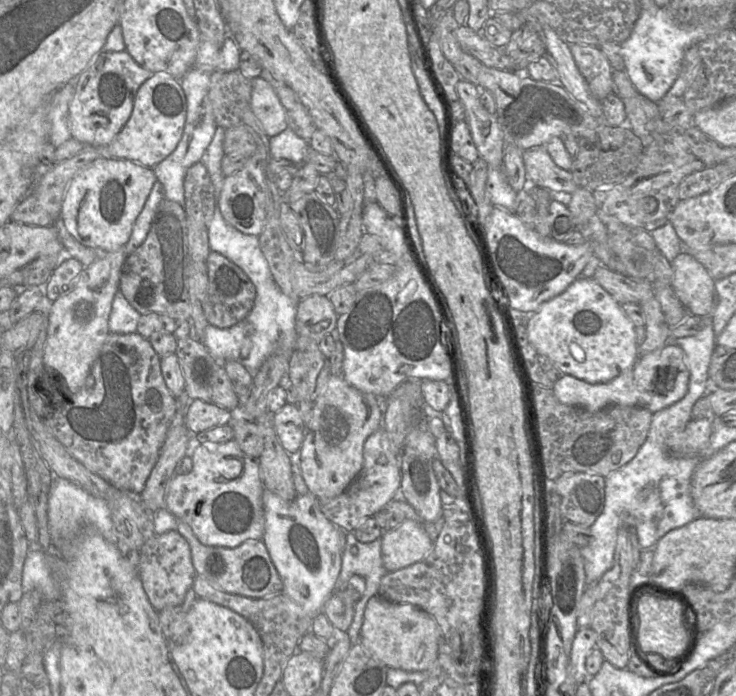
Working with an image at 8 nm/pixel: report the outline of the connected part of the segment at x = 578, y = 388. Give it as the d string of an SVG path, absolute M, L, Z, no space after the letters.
M666 344L657 351L640 353L635 364L606 383L588 383L572 375L562 375L552 390L563 404L587 411L598 411L608 406L641 406L656 413L681 400L688 390L689 369L683 349Z

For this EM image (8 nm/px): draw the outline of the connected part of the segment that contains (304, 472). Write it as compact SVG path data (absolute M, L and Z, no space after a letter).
M330 375L312 405L310 421L300 453L301 475L310 494L317 499L340 495L363 467L365 440L382 427L386 397L376 397L349 385L342 376Z

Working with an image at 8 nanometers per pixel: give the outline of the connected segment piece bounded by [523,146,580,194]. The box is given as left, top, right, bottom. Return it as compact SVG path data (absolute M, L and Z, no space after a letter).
M544 146L523 150L523 161L528 185L544 187L553 193L569 194L580 187L572 172L559 167Z

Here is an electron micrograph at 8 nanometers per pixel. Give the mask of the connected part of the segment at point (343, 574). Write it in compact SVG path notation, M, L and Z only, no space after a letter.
M347 532L346 544L342 551L341 570L334 590L340 590L353 575L365 580L365 590L360 600L369 600L377 595L382 577L388 573L381 557L381 538L370 543L362 543L354 534Z

